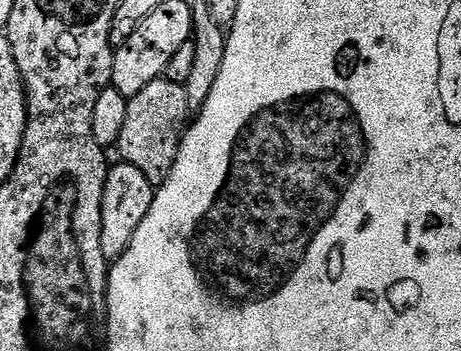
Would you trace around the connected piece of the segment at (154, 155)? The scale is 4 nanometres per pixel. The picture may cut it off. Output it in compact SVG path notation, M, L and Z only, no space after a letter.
M162 77L151 81L142 92L128 96L128 100L127 118L123 133L119 133L116 154L121 154L118 156L124 162L135 165L135 169L139 169L139 173L146 175L153 184L163 184L175 165L175 157L179 157L181 139L191 122L185 84Z

